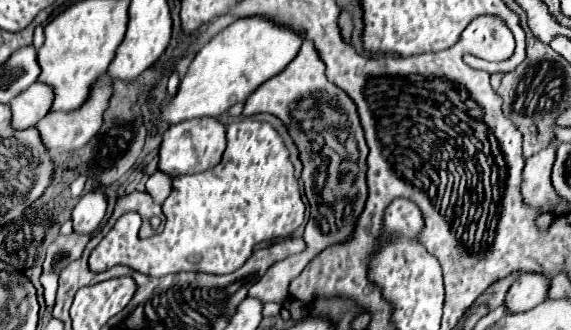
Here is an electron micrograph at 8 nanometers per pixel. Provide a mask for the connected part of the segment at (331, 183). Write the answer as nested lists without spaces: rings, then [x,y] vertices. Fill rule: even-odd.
[[[304,40],[298,56],[278,76],[270,78],[250,94],[244,106],[244,114],[248,116],[258,112],[274,114],[288,128],[302,160],[304,194],[310,204],[310,220],[304,230],[306,250],[272,264],[268,272],[250,288],[252,298],[282,304],[290,296],[288,286],[294,276],[298,276],[316,254],[332,244],[344,244],[352,238],[352,232],[368,198],[368,146],[364,140],[356,104],[342,88],[326,80],[324,62],[310,40]]]

